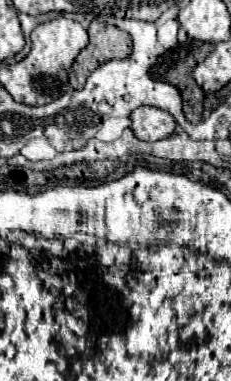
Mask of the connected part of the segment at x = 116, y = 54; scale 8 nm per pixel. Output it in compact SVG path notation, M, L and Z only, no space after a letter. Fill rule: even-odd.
M93 20L89 26L89 44L79 52L71 70L69 84L79 90L85 86L87 76L107 60L125 58L131 52L131 36L117 26Z

